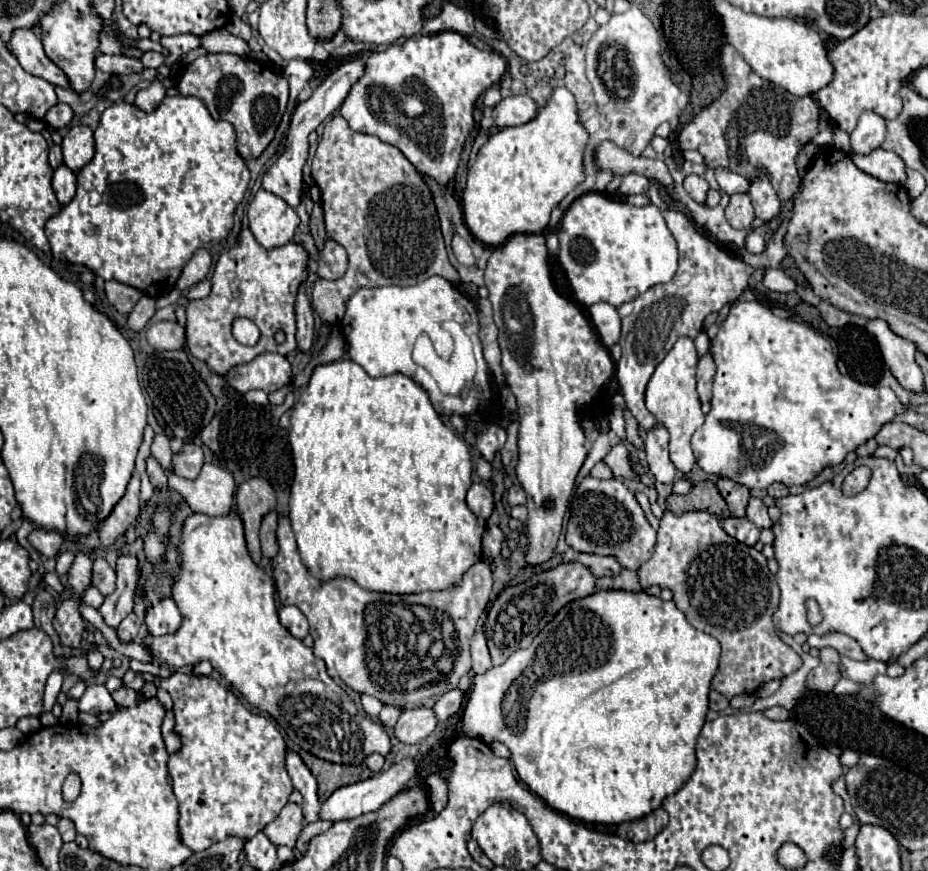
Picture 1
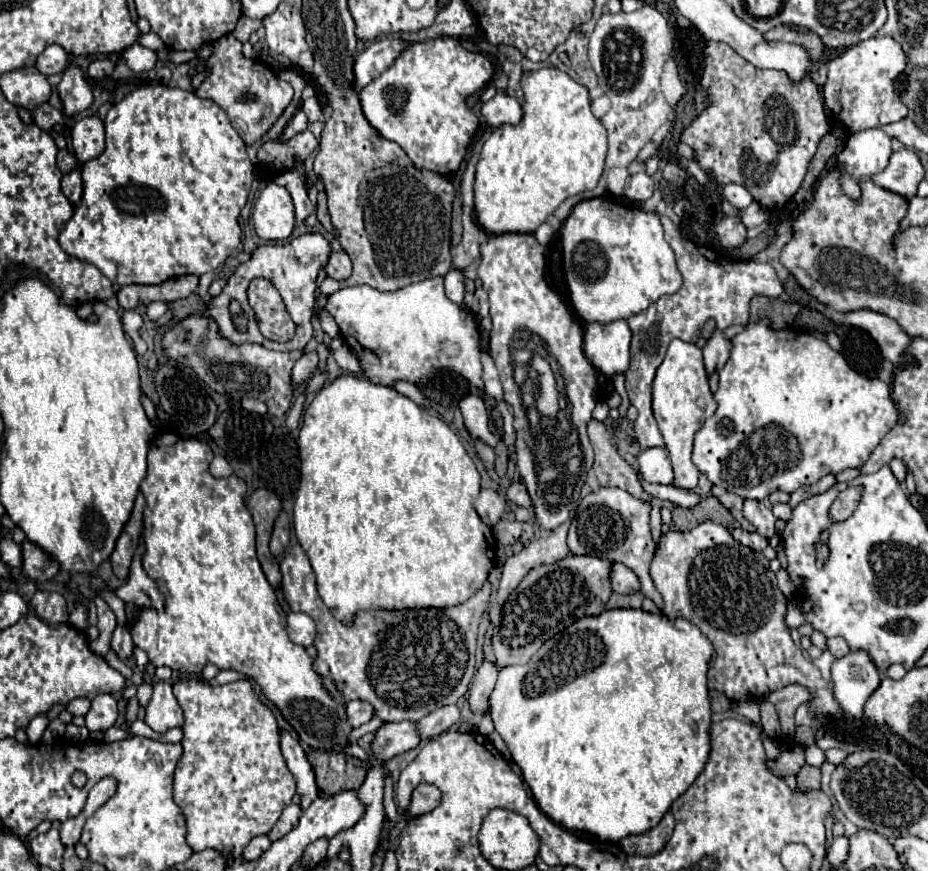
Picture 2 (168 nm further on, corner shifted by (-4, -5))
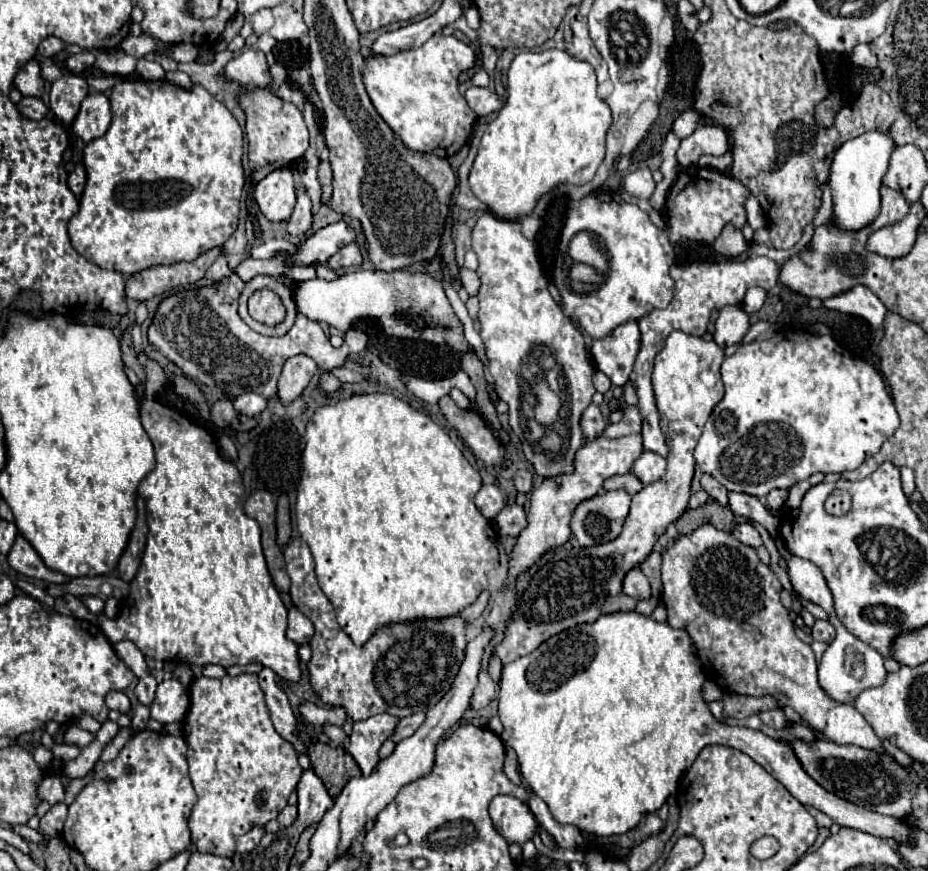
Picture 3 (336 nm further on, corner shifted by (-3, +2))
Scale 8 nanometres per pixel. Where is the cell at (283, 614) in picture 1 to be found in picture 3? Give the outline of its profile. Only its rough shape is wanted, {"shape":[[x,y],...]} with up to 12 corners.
{"shape":[[295,608],[288,609],[286,636],[309,644],[313,624]]}

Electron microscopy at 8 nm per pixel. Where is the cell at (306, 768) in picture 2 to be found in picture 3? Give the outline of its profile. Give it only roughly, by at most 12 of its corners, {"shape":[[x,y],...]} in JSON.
{"shape":[[271,668],[259,672],[275,730],[297,748],[303,742],[293,734],[297,718],[287,694]]}

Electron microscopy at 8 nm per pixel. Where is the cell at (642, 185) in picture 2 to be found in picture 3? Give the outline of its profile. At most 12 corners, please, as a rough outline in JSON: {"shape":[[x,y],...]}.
{"shape":[[649,168],[631,172],[623,188],[649,200],[655,182]]}

